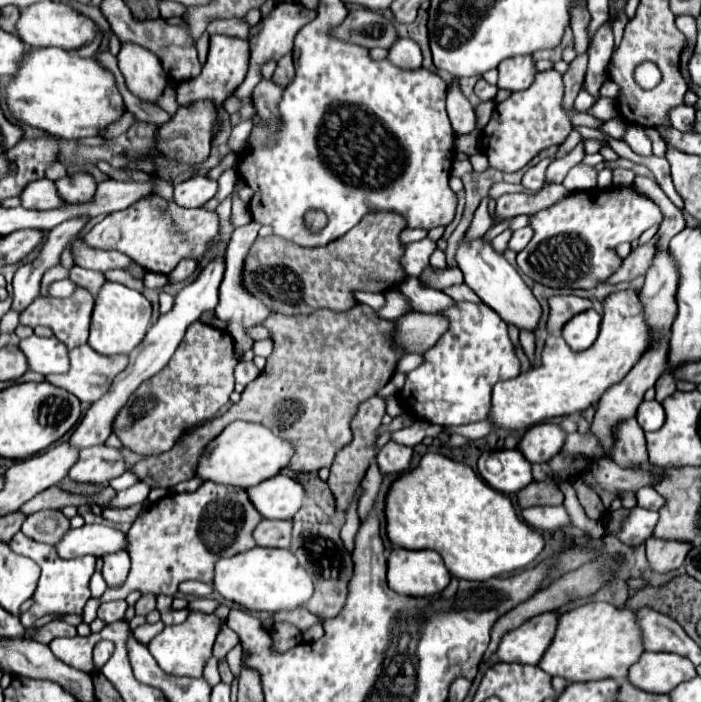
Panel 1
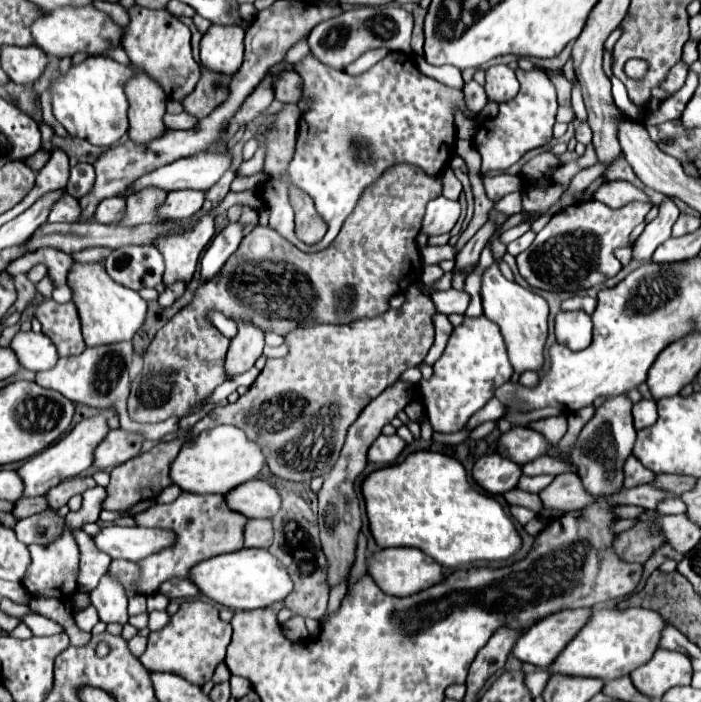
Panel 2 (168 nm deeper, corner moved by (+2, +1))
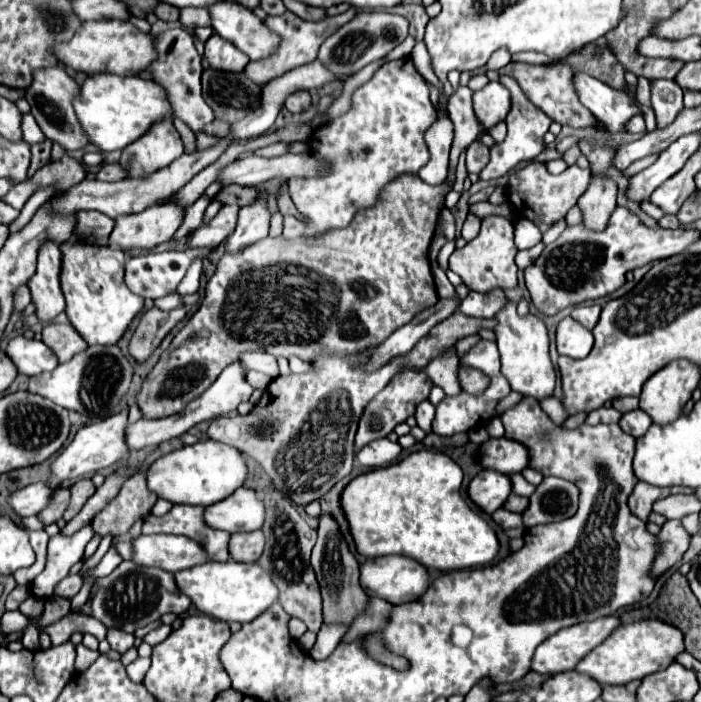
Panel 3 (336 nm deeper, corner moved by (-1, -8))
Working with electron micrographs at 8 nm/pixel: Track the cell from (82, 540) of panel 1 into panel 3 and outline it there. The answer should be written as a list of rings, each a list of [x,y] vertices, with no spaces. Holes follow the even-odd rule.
[[[151,534],[133,540],[133,562],[139,566],[157,566],[167,572],[179,572],[183,568],[193,568],[209,562],[207,554],[197,542],[183,536]]]

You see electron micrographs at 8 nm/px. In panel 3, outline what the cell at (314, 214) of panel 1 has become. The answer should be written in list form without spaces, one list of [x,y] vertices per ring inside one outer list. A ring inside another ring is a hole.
[[[283,186],[283,188],[279,190],[279,212],[281,212],[281,214],[291,214],[291,216],[295,216],[295,218],[303,218],[303,216],[297,212],[293,200],[289,198],[287,186]]]

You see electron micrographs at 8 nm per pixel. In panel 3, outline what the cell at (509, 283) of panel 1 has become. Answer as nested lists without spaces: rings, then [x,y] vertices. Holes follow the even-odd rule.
[[[509,302],[495,318],[497,318],[497,326],[495,326],[495,334],[497,334],[497,346],[499,346],[499,354],[501,354],[501,374],[507,378],[511,390],[523,394],[523,396],[533,396],[537,400],[543,400],[547,396],[553,394],[553,388],[555,388],[555,370],[553,370],[553,364],[551,364],[551,358],[549,358],[549,338],[547,338],[547,330],[545,330],[545,324],[537,318],[537,316],[517,316],[517,304],[515,302]]]

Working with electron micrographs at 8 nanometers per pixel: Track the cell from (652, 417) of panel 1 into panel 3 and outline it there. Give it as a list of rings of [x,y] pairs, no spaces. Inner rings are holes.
[[[643,410],[627,412],[627,414],[623,414],[623,416],[621,416],[621,420],[619,420],[621,430],[623,430],[623,432],[627,432],[627,434],[631,434],[633,438],[643,436],[643,434],[649,430],[649,426],[651,426],[651,424],[653,424],[653,422],[651,422],[651,418],[649,418]]]

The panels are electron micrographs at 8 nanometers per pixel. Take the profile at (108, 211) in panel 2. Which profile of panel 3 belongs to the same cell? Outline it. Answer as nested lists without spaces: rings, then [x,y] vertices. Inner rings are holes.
[[[157,204],[139,214],[119,216],[115,222],[115,230],[109,236],[113,248],[121,248],[123,252],[153,250],[171,240],[183,222],[183,210],[173,204]]]

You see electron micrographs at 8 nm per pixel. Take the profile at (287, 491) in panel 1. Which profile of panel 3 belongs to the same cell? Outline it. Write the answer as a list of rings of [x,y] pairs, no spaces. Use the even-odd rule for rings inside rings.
[[[243,486],[235,490],[235,494],[229,494],[223,502],[207,506],[203,514],[207,526],[215,530],[227,530],[229,534],[259,530],[263,526],[263,518],[265,518],[263,502],[257,498],[255,490]]]

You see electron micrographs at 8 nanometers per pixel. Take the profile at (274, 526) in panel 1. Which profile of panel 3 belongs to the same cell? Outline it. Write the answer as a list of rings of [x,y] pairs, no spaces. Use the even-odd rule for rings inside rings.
[[[261,530],[231,534],[231,542],[229,542],[231,558],[235,562],[247,562],[247,564],[259,560],[263,546],[265,546],[265,536]]]

